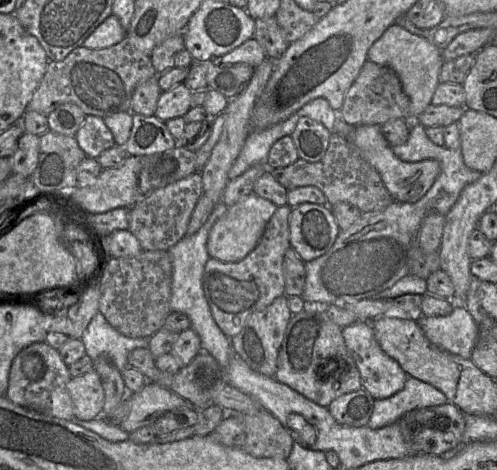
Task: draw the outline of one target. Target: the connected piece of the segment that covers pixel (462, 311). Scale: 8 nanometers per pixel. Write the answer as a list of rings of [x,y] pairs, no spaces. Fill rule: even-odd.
[[[456,304],[446,316],[421,316],[417,321],[427,339],[448,353],[470,359],[479,336],[479,325],[465,305]]]

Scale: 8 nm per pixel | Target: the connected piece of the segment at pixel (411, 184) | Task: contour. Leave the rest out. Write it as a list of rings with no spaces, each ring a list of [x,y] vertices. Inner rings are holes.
[[[357,125],[353,127],[348,139],[379,173],[394,201],[417,202],[431,188],[441,172],[440,164],[435,159],[426,159],[419,162],[404,162],[400,160],[393,153],[392,146],[383,136],[380,125]]]

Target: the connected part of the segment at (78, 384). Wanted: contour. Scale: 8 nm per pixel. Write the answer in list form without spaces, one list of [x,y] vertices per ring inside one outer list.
[[[95,370],[72,377],[68,383],[68,392],[75,418],[90,421],[101,416],[105,395],[100,377]]]

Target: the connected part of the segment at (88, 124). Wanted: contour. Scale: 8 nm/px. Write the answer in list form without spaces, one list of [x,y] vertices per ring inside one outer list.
[[[87,115],[74,136],[86,157],[97,159],[100,154],[116,145],[110,129],[103,118]]]

